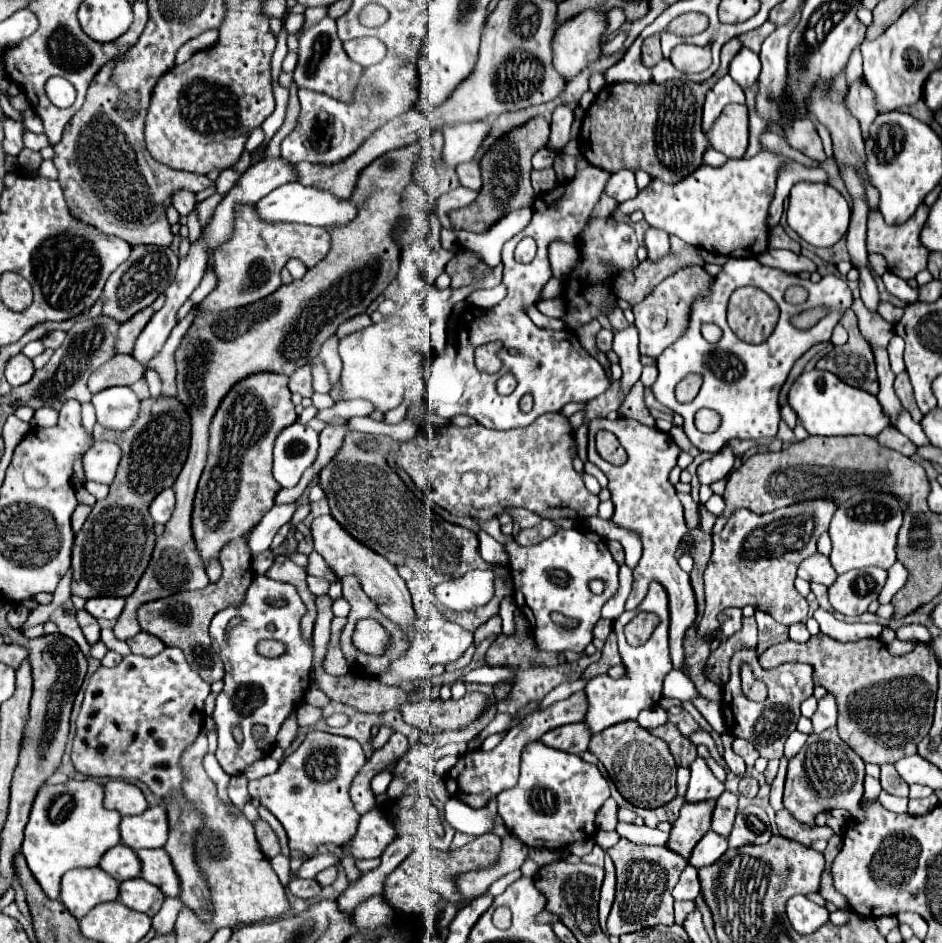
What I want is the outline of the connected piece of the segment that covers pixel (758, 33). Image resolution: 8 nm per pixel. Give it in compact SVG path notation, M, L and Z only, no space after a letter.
M765 22L761 28L755 28L755 30L747 32L747 34L743 34L743 36L741 36L741 42L745 44L745 48L749 48L749 50L753 50L753 52L759 52L763 40L765 40L773 30L775 30L775 24L773 24L773 22Z

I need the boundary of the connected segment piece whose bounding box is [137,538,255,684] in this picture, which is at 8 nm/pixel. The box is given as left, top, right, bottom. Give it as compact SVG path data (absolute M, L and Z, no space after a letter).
M245 538L231 540L221 550L219 560L223 564L223 574L215 584L209 584L203 590L179 592L169 598L161 598L157 602L149 602L141 606L141 610L137 612L141 630L157 636L165 646L181 648L187 656L189 666L209 684L223 678L223 662L219 654L215 654L215 650L211 648L211 638L209 638L211 618L229 606L239 606L245 600L245 592L251 580L255 578L253 568L251 568L251 552L249 552L249 544Z

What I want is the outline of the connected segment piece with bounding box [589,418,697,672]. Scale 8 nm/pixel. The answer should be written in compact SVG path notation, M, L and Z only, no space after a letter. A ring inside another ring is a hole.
M597 418L589 422L589 462L593 462L607 478L609 478L609 492L611 500L615 504L615 514L613 522L639 532L643 540L643 556L639 564L633 568L633 596L627 598L625 610L635 610L641 600L647 594L649 582L657 580L665 586L669 594L669 612L671 612L671 624L669 624L669 646L671 646L671 662L673 668L685 672L685 652L683 652L683 638L685 632L693 626L697 618L697 604L695 604L695 594L691 588L689 574L683 572L677 564L675 550L681 542L681 538L689 532L685 518L683 518L683 506L675 494L673 484L669 482L669 472L673 470L677 456L681 448L669 438L669 434L663 434L659 430L653 430L645 424L639 424L637 420L631 418L617 418L617 420L607 420L607 418ZM599 430L609 430L613 432L621 446L627 452L627 464L623 466L613 466L605 462L597 450L595 450L595 434Z

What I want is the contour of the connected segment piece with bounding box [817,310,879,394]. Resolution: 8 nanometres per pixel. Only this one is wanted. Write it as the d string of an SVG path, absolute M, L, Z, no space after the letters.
M847 310L841 324L849 332L849 340L843 346L835 346L827 356L817 362L817 368L833 372L839 380L853 388L861 388L869 394L877 394L879 382L875 372L875 358L869 342L859 334L857 316Z

